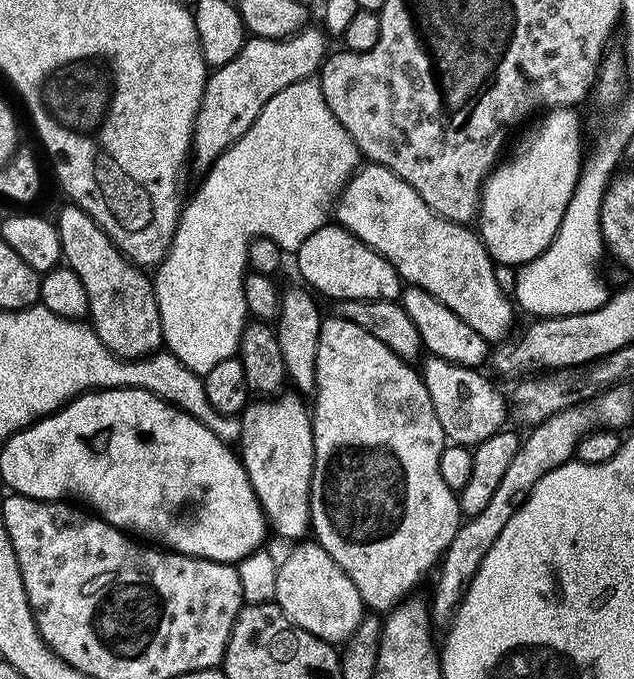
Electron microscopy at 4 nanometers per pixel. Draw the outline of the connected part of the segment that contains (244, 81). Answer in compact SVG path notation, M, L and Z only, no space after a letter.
M305 27L287 40L267 40L261 36L245 39L242 50L209 75L194 125L194 155L190 164L197 168L197 173L207 172L231 144L254 126L254 118L258 118L262 106L266 106L278 90L286 90L286 86L319 73L326 59L326 36L319 27L312 27Z

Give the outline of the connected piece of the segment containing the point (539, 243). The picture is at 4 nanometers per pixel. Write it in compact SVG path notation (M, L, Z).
M553 108L541 115L535 121L536 128L532 128L524 136L524 141L517 146L512 152L512 157L508 161L497 163L496 167L488 174L484 186L480 190L480 211L478 213L478 235L480 241L488 247L488 254L492 257L496 264L510 264L519 266L530 262L534 258L538 258L538 254L542 254L542 250L546 250L546 246L550 246L550 242L555 238L558 226L562 222L562 214L566 214L566 206L570 202L570 198L574 194L574 186L580 177L580 169L582 167L582 152L580 156L580 120L575 116L572 108Z

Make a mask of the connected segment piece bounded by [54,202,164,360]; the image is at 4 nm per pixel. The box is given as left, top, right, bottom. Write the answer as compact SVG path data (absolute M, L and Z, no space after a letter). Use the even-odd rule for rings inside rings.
M71 202L65 203L65 205L60 212L60 217L55 217L54 223L64 251L63 263L72 268L74 274L78 274L78 278L82 278L82 286L86 286L90 327L96 331L98 338L105 346L122 360L138 360L161 351L164 343L162 318L158 314L156 289L149 273L126 259L102 230L102 226L98 226L98 222L94 222L94 218L86 215L78 205Z

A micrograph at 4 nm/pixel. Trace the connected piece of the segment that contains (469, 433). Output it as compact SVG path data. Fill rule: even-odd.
M429 355L427 359L423 361L422 379L430 394L430 402L434 402L434 414L438 414L445 437L453 445L481 444L509 423L509 397L505 393L503 396L483 376L483 371L452 364L434 355Z

